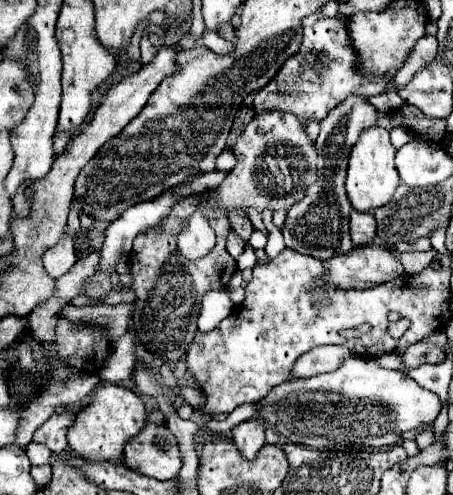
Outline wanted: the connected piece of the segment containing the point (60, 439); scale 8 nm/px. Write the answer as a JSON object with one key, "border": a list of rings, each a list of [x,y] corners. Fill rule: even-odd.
{"border":[[[66,411],[62,415],[52,415],[36,433],[34,433],[34,441],[48,445],[48,449],[52,453],[62,453],[68,447],[66,441],[66,431],[74,425],[78,411]]]}

